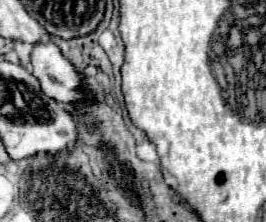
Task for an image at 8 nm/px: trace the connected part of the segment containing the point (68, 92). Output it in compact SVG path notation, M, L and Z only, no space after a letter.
M36 42L32 46L32 66L32 74L40 80L42 92L56 102L68 104L80 98L90 98L90 92L80 90L82 76L52 42Z

